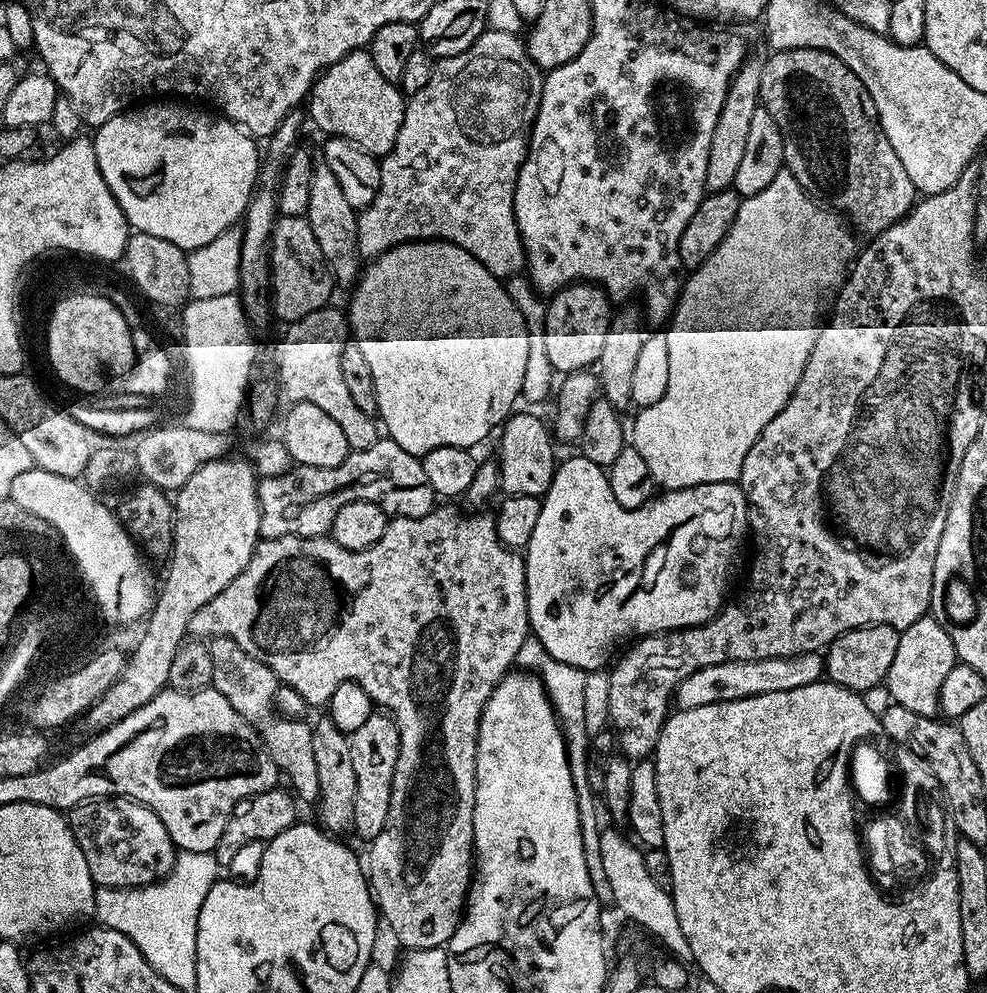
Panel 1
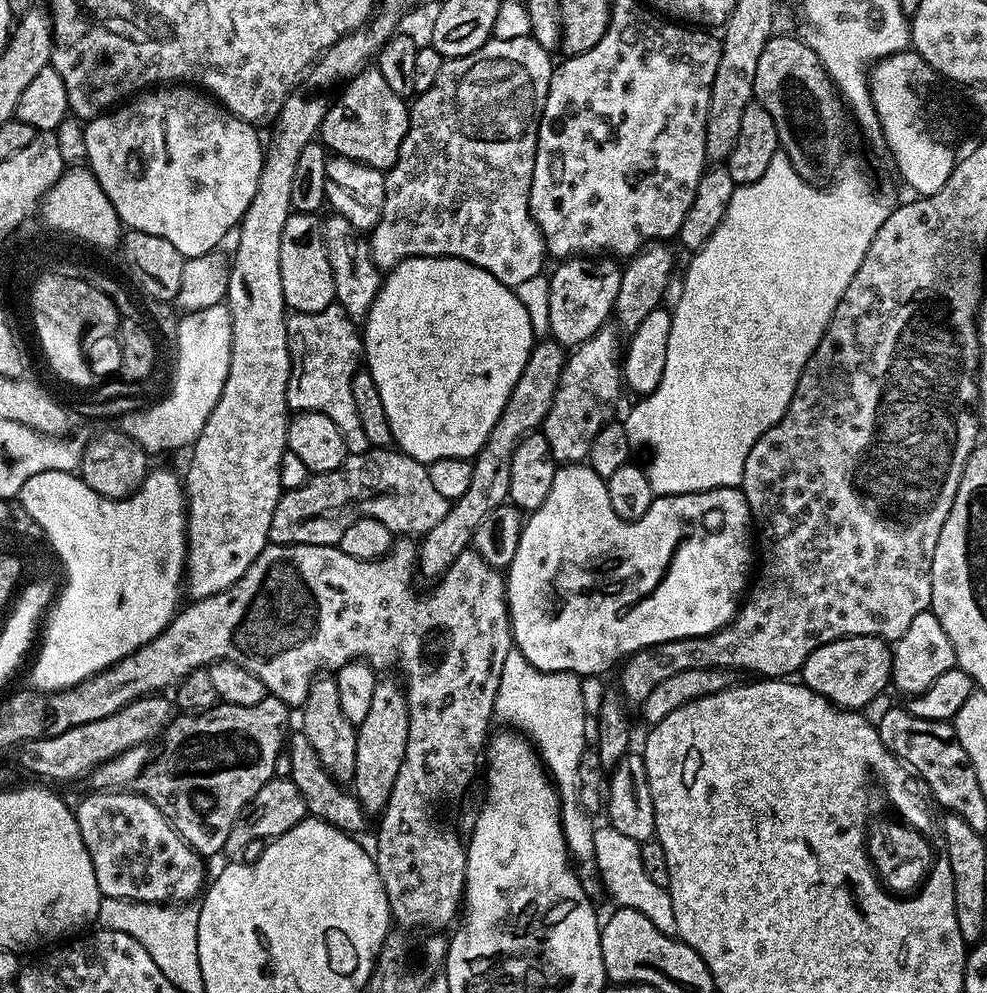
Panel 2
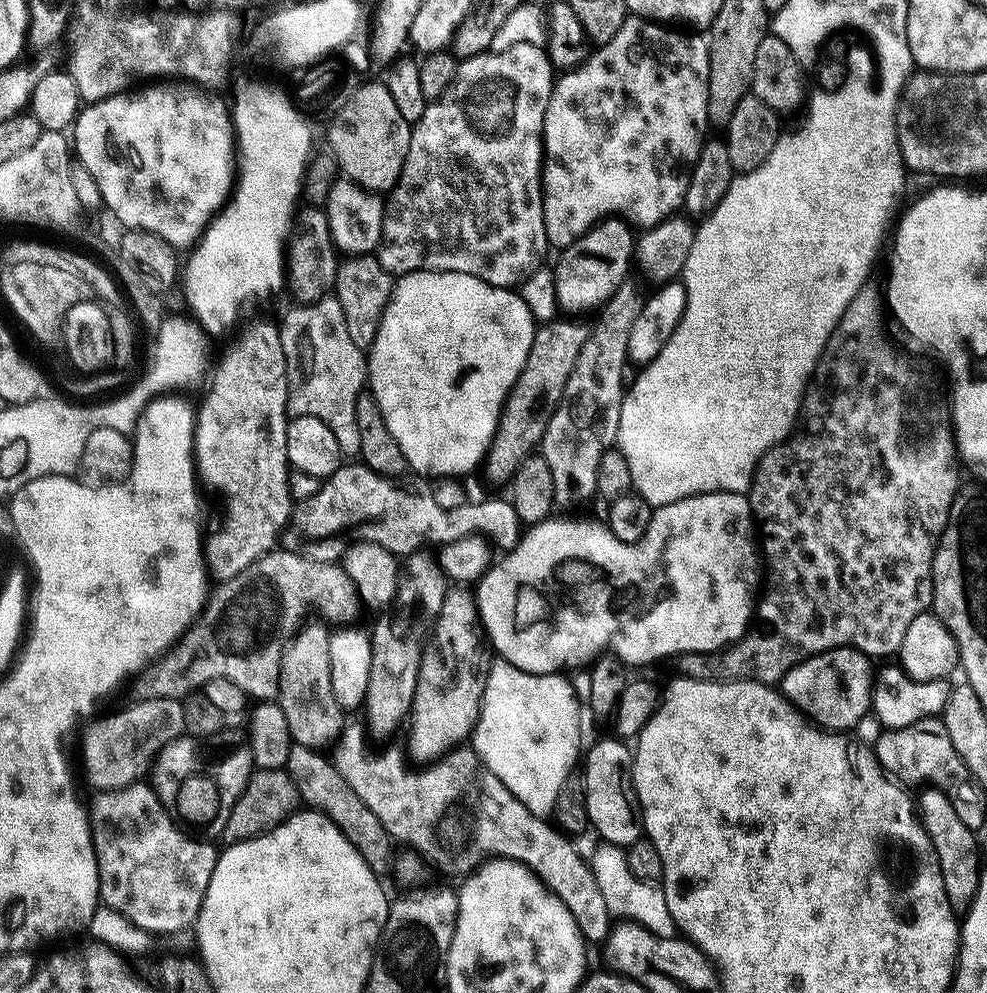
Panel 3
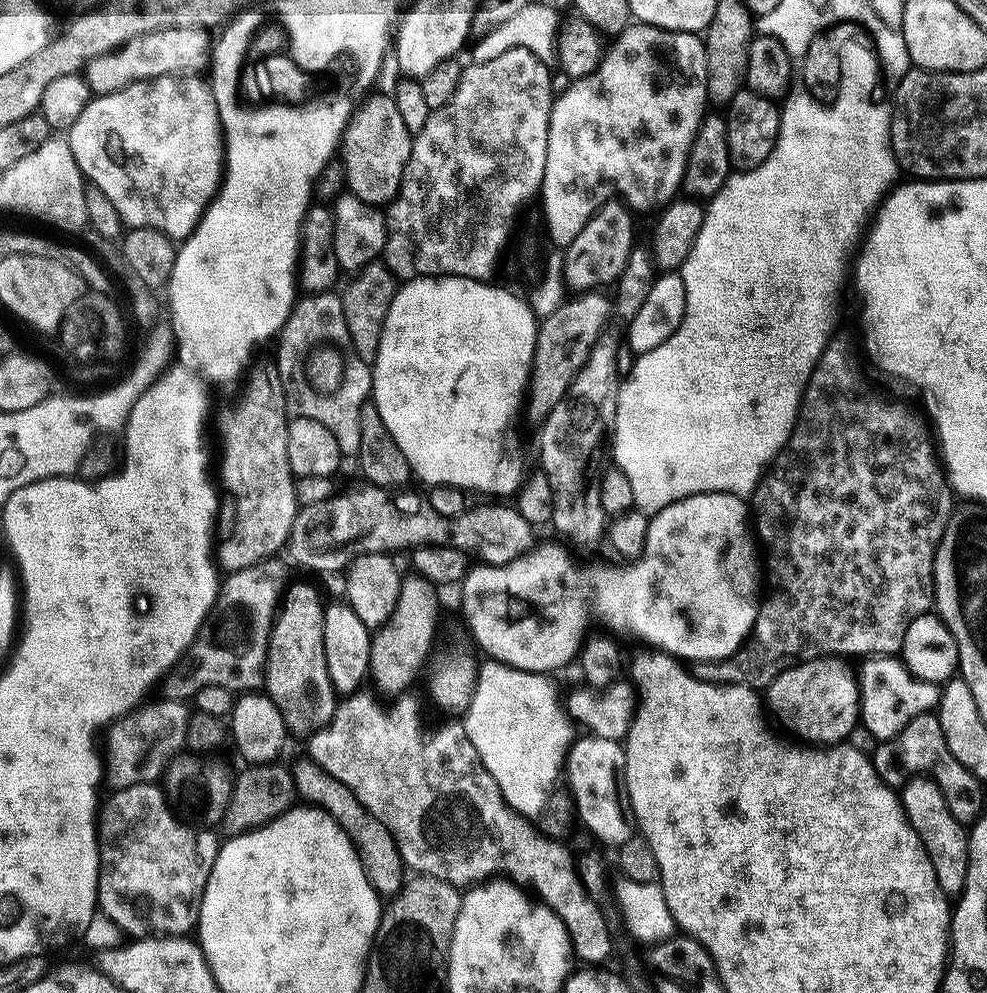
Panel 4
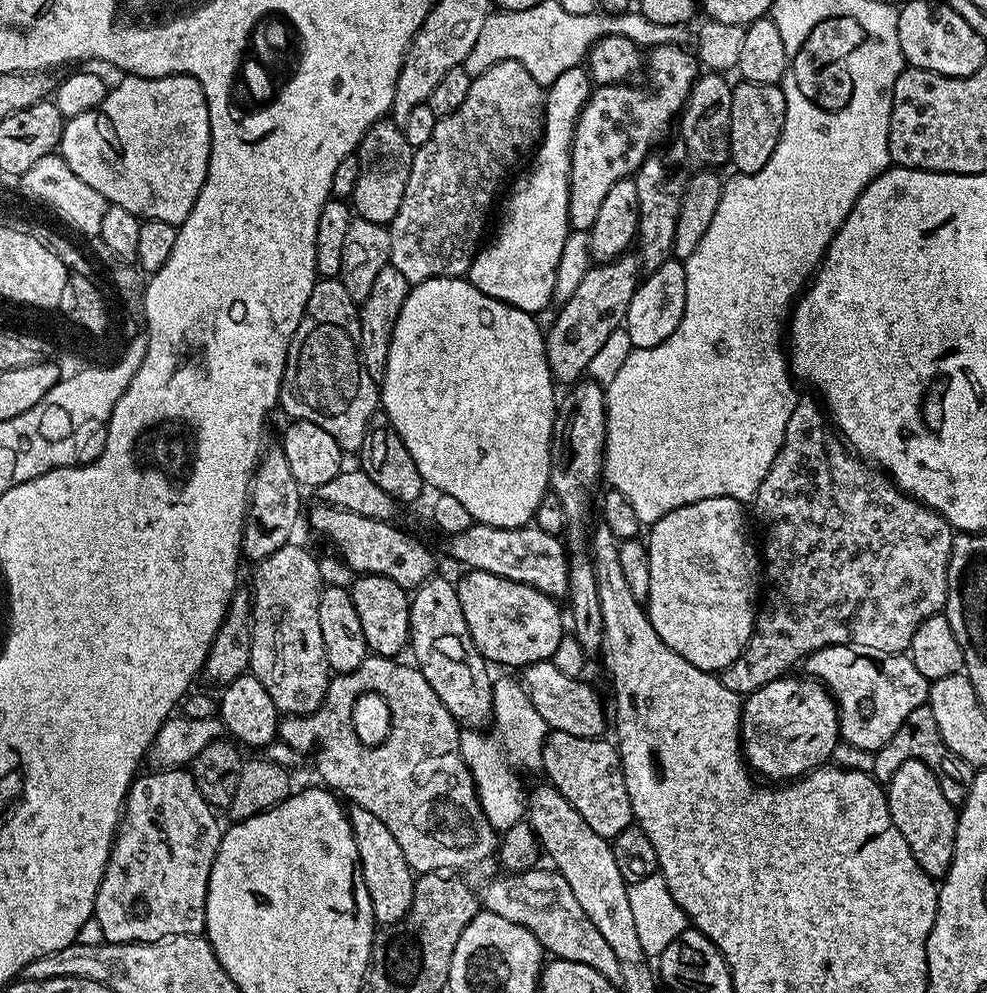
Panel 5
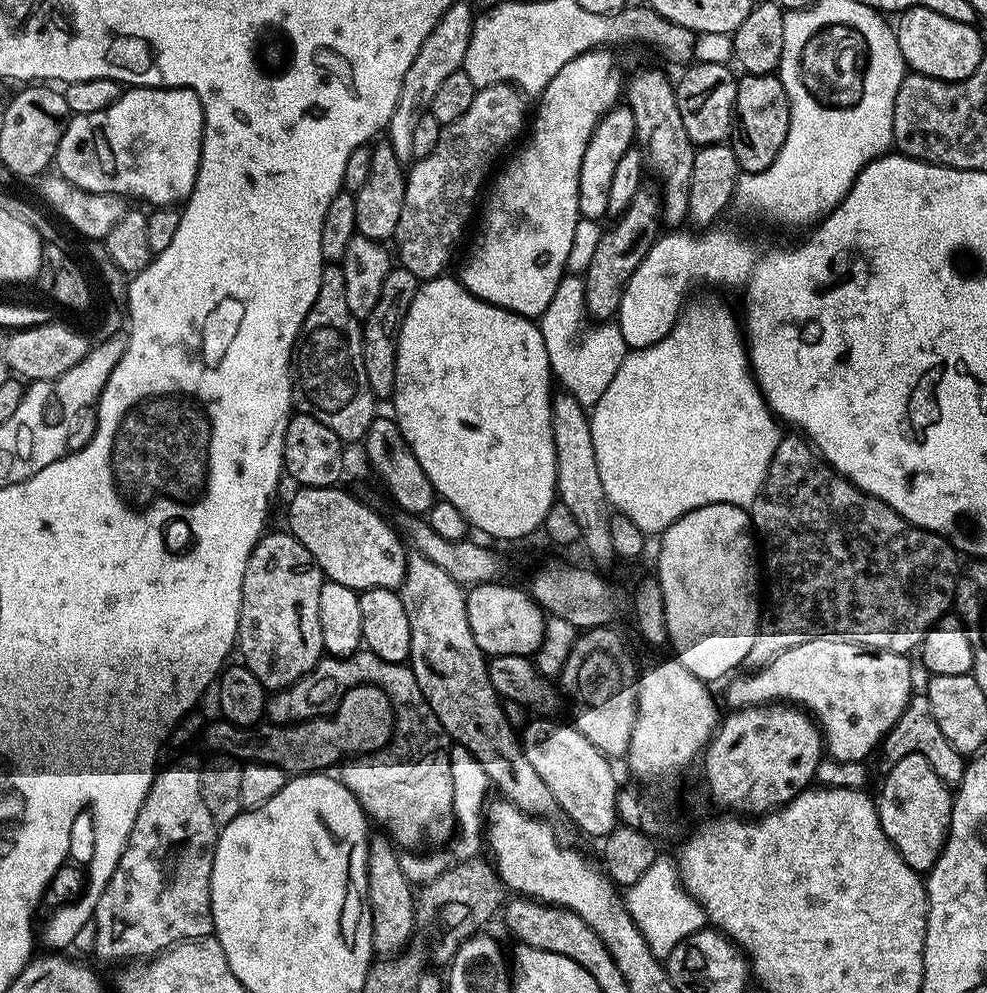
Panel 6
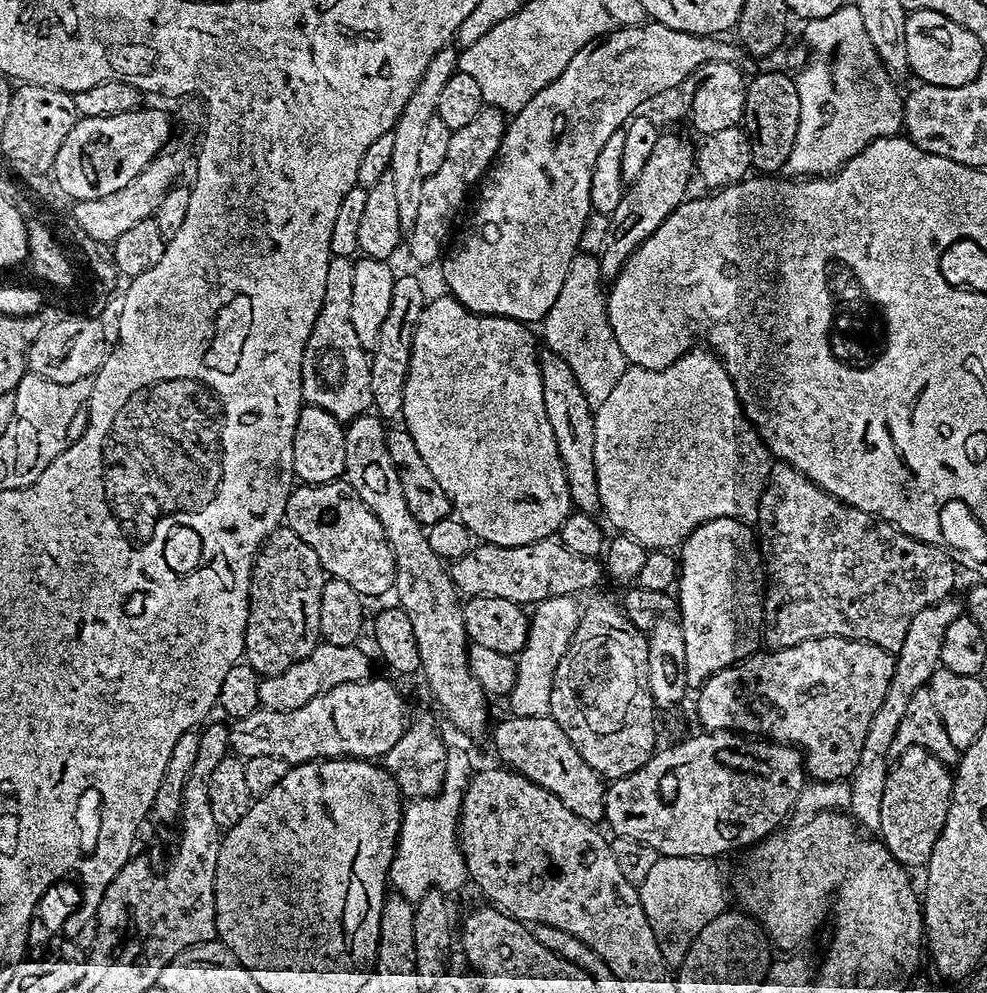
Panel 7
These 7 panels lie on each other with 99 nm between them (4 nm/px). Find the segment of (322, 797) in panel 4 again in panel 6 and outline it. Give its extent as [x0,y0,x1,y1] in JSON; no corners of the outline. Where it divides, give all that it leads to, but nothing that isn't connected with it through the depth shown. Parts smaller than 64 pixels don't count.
[368,835,418,958]

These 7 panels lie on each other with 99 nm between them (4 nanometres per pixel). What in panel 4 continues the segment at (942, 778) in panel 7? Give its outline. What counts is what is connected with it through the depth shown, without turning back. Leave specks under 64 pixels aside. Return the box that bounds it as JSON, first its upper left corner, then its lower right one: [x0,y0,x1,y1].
[898,774,968,894]

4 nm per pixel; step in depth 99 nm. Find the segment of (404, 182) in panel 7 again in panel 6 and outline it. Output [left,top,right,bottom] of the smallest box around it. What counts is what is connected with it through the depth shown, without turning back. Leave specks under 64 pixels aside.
[386,2,474,162]

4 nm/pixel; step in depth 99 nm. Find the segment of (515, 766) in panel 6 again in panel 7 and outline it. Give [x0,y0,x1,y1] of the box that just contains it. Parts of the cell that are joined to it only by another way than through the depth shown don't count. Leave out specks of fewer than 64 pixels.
[343,414,489,736]

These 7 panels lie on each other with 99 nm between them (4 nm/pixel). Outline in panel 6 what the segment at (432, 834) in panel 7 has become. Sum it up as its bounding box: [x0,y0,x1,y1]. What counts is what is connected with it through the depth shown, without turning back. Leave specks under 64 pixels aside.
[400,745,490,886]

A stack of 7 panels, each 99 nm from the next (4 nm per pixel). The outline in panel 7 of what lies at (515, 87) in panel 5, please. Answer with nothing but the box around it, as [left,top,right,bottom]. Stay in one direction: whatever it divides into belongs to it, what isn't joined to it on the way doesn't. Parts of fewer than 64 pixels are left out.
[406,106,506,264]

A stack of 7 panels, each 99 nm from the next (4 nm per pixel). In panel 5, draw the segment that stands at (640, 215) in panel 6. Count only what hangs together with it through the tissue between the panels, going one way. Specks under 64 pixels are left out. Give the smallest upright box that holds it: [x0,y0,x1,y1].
[544,254,641,386]

